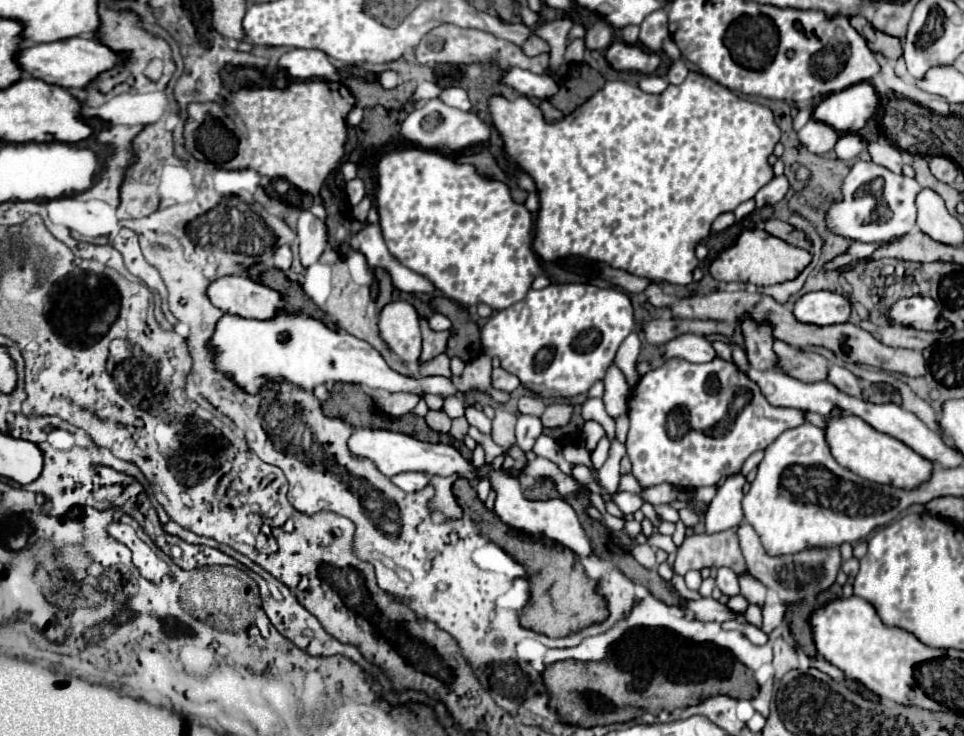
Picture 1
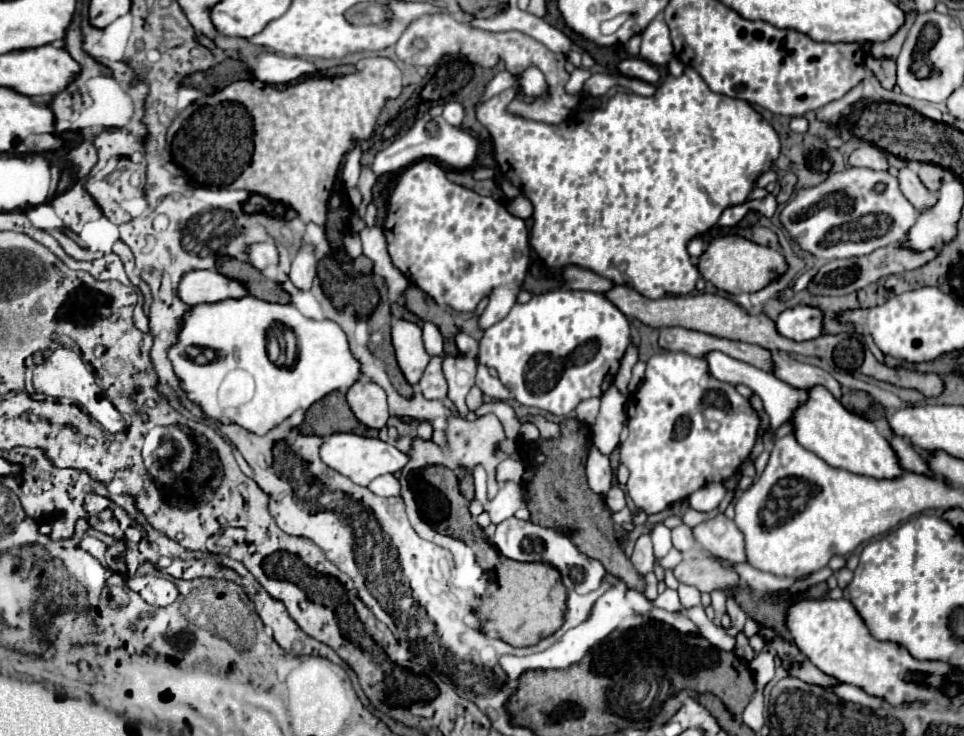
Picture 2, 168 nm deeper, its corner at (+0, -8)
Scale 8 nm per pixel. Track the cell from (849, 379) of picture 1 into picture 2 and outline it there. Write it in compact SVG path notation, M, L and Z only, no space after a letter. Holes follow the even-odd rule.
M772 353L772 359L776 363L776 371L774 375L782 381L786 381L788 385L800 387L800 389L810 389L816 385L826 387L836 399L842 397L842 387L840 383L824 369L808 365L808 363L800 363L800 361L786 361L782 359L778 353Z

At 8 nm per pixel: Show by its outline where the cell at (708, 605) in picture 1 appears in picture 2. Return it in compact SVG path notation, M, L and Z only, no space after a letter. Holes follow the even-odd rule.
M652 609L652 617L654 619L660 619L668 625L672 625L674 629L678 629L680 633L684 635L698 635L698 627L696 623L692 623L686 615L682 613L670 613L670 611L664 611L664 609Z

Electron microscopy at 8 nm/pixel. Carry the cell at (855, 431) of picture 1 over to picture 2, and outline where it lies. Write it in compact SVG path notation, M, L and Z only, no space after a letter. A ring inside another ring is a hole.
M824 387L808 389L808 401L796 409L792 421L798 443L824 459L830 467L874 479L898 479L904 473L902 467L898 467L898 455L894 455L890 441L878 433L876 425L870 419L848 411Z

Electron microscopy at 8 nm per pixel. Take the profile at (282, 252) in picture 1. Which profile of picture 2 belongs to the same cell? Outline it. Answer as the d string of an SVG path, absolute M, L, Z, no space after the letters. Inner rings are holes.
M264 241L248 247L248 259L256 269L266 269L270 265L278 265L278 249L274 241Z

